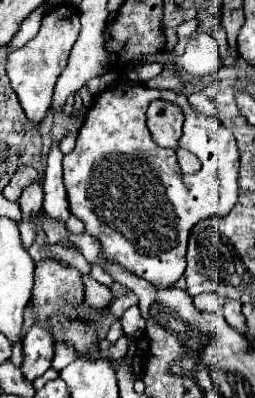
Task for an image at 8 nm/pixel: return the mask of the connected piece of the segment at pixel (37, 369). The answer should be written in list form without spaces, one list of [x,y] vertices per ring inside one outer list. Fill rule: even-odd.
[[[33,322],[33,326],[23,338],[21,372],[25,380],[33,382],[35,378],[43,376],[43,372],[51,368],[51,360],[53,360],[51,336],[37,322]]]

